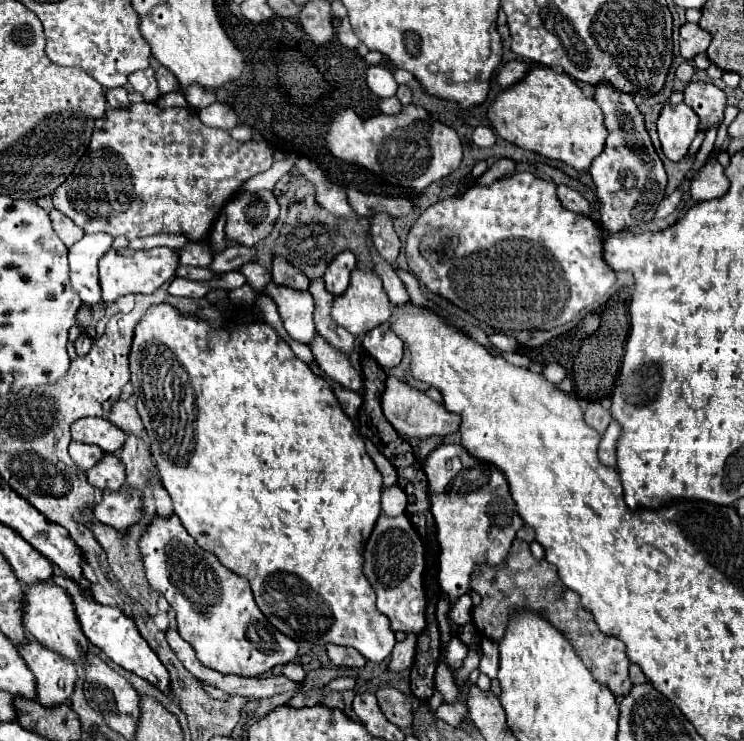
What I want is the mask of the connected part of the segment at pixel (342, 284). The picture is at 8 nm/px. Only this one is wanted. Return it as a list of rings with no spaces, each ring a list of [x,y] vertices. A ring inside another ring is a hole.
[[[345,250],[343,254],[337,254],[335,260],[331,262],[331,266],[327,266],[327,270],[325,270],[325,276],[323,276],[325,288],[333,296],[341,296],[351,282],[351,272],[355,270],[355,266],[357,266],[355,256],[349,250]]]

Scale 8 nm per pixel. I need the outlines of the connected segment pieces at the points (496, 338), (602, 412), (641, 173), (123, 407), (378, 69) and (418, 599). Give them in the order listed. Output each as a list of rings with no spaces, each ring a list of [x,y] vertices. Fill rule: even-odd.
[[[503,332],[491,334],[489,340],[491,340],[491,344],[493,344],[497,350],[501,350],[501,352],[517,352],[517,346],[519,346],[513,336],[503,334]]]
[[[589,402],[587,410],[585,410],[585,422],[595,428],[599,434],[603,434],[609,426],[609,422],[613,420],[611,412],[607,408],[603,408],[599,402]]]
[[[599,82],[599,86],[595,86],[593,98],[603,110],[609,132],[603,152],[591,162],[589,168],[597,198],[601,202],[601,224],[609,232],[619,232],[651,222],[655,208],[665,198],[667,174],[645,128],[645,114],[639,110],[633,94],[623,94],[621,90],[607,86],[607,82]]]
[[[123,400],[115,402],[111,408],[111,414],[109,414],[109,420],[115,426],[119,426],[119,430],[123,430],[125,434],[133,434],[137,438],[145,436],[145,428],[141,424],[141,418],[139,418],[135,406],[129,402],[123,402]]]
[[[371,66],[367,70],[367,84],[371,88],[371,92],[379,98],[391,98],[395,96],[395,90],[397,90],[397,82],[391,74],[389,68],[385,66]]]
[[[379,516],[367,544],[365,544],[363,574],[377,594],[377,608],[391,620],[393,632],[421,634],[425,630],[427,594],[423,588],[425,548],[407,516],[387,518]]]

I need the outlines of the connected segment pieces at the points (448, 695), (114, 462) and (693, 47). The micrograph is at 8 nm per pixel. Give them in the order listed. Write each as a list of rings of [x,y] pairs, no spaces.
[[[439,662],[437,670],[435,670],[435,688],[443,694],[443,700],[445,700],[447,704],[455,704],[459,692],[457,692],[457,686],[455,686],[453,678],[451,678],[449,668],[445,668],[443,662]]]
[[[105,454],[97,466],[87,470],[87,480],[99,490],[119,490],[125,484],[125,466],[115,456]]]
[[[683,24],[681,26],[681,38],[679,38],[679,52],[685,60],[693,60],[697,54],[705,52],[711,44],[711,34],[699,28],[699,24]]]

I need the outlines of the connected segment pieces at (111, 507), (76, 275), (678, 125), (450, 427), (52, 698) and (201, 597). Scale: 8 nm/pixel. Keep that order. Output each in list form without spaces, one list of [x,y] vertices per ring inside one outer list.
[[[119,490],[119,492],[103,492],[103,502],[95,504],[93,512],[99,522],[109,524],[123,532],[127,526],[139,520],[139,508],[141,502],[137,492],[127,494],[125,490]]]
[[[85,234],[77,244],[69,248],[69,274],[71,288],[85,304],[101,302],[97,262],[111,248],[113,238],[109,234]]]
[[[685,102],[677,106],[663,106],[661,116],[657,120],[657,132],[661,140],[661,150],[669,160],[677,162],[687,154],[697,130],[699,116]]]
[[[393,376],[387,378],[381,406],[383,406],[383,414],[385,414],[387,422],[407,440],[427,440],[431,436],[447,440],[449,436],[457,434],[457,430],[459,430],[459,416],[457,414],[447,412],[443,404],[433,402],[431,398],[425,396],[425,392],[415,390]]]
[[[33,638],[29,644],[19,646],[19,654],[35,674],[37,702],[43,702],[43,706],[67,704],[77,682],[75,664]]]
[[[175,514],[171,516],[153,516],[151,524],[145,528],[145,532],[139,538],[139,552],[143,558],[143,568],[147,582],[155,592],[165,596],[165,600],[171,604],[171,608],[177,612],[177,624],[179,634],[185,642],[191,644],[197,658],[221,672],[221,674],[237,674],[237,676],[259,676],[273,666],[289,664],[297,652],[299,642],[293,638],[287,638],[275,626],[267,622],[267,616],[261,614],[261,610],[255,606],[249,582],[243,576],[237,576],[235,572],[227,570],[213,554],[205,552],[193,536],[183,528],[179,518]]]

